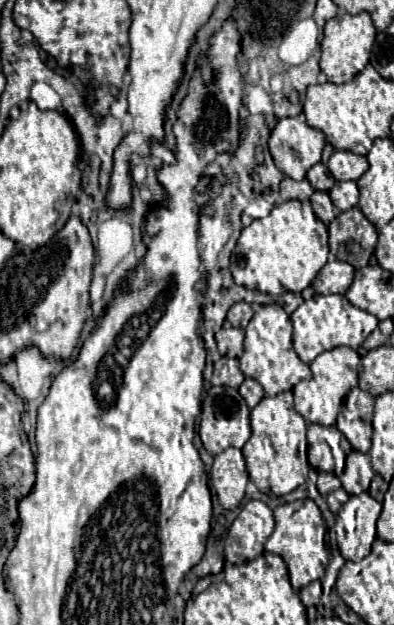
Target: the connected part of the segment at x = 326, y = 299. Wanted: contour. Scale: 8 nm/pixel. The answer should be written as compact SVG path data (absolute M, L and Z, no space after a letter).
M316 294L314 298L300 304L290 318L294 324L294 334L292 334L294 350L300 356L300 360L306 364L310 364L320 352L332 350L336 346L350 346L356 350L366 340L366 336L378 326L376 316L352 306L346 300L346 296L340 294L330 294L330 296Z

